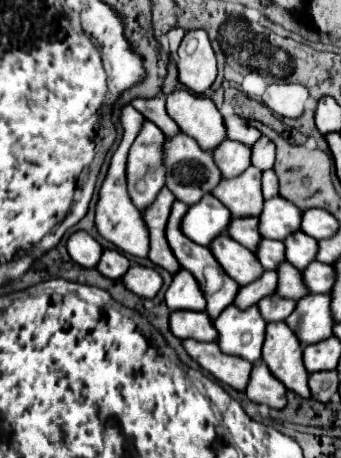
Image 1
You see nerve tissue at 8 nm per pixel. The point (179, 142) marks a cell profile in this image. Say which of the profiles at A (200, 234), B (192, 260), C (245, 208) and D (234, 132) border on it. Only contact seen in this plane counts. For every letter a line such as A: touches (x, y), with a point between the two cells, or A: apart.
A: touches (199, 199)
B: touches (182, 201)
C: touches (216, 185)
D: apart

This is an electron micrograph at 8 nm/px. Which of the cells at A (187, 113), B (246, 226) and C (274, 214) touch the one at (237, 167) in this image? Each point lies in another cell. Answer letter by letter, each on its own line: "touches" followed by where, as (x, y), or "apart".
A: touches (219, 144)
B: apart
C: apart

